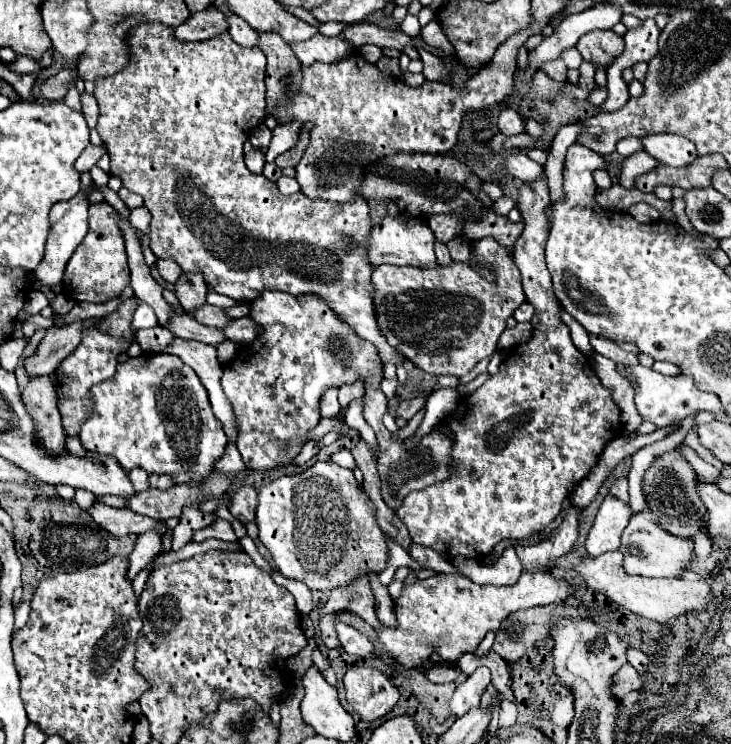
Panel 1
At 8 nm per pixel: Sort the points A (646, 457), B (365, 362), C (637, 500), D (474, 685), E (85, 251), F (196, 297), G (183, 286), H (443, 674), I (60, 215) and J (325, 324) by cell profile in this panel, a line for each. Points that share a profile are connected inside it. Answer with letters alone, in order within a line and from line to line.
A C
B J
D
E
F G
H
I

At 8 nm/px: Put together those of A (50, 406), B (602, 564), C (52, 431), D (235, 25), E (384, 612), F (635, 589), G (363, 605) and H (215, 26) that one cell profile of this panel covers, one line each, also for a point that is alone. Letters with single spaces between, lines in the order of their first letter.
A C
B F
D
E
G
H

